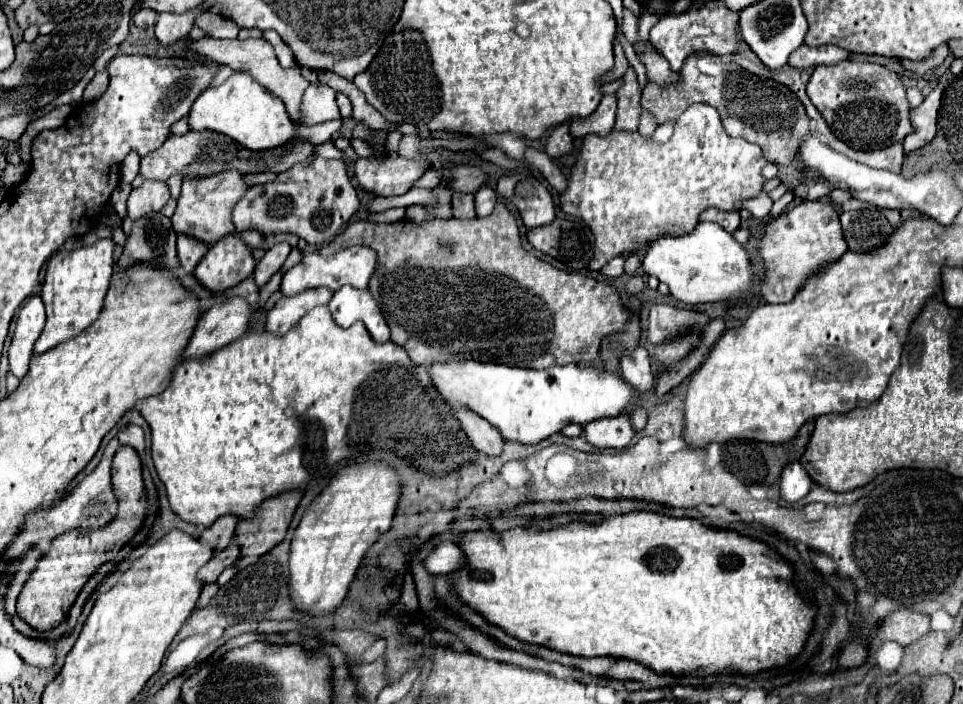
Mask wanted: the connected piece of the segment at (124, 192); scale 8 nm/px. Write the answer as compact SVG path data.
M119 185L119 189L115 189L115 191L113 191L113 195L111 195L113 207L115 207L117 217L119 217L121 221L123 221L123 217L127 215L127 211L125 211L125 203L127 203L129 193L131 193L131 185Z

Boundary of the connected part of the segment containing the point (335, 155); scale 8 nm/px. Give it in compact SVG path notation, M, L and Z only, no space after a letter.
M327 141L327 143L321 143L315 147L315 153L319 157L325 157L325 159L339 159L339 161L347 161L347 155L343 151L339 151L333 141Z

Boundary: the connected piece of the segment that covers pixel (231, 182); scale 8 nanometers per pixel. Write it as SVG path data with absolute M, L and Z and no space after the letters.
M237 169L217 173L211 177L203 177L203 179L185 179L179 201L177 201L175 215L171 219L175 233L195 237L207 245L213 245L221 237L235 233L231 211L239 203L239 199L245 195L247 189L249 189L249 185L245 181L245 175L239 173Z

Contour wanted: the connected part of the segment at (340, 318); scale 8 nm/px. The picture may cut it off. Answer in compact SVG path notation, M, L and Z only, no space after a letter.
M345 285L331 297L327 307L339 327L351 327L355 321L363 321L377 343L389 341L389 327L367 289Z

